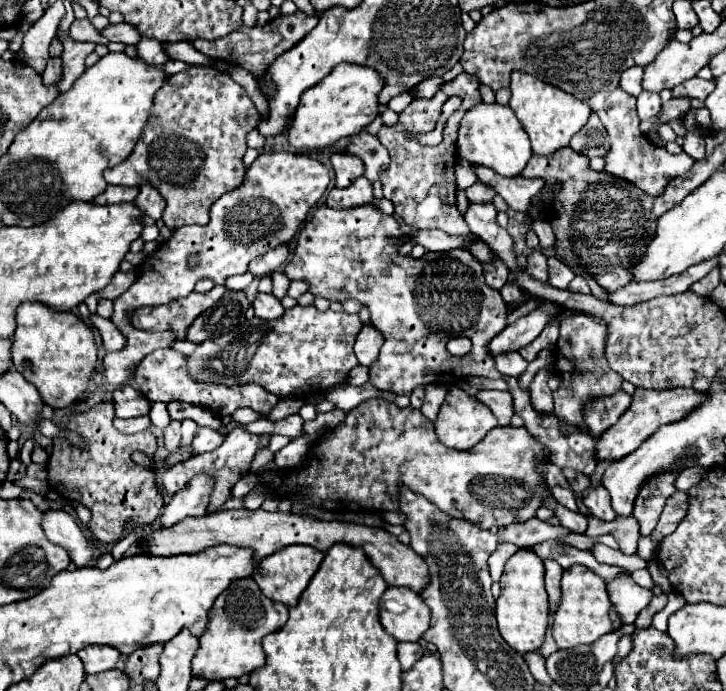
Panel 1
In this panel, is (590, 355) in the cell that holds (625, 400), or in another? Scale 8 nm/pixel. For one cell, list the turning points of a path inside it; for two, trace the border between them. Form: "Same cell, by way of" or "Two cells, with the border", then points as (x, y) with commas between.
Two cells, with the border (588, 432), (588, 426), (584, 422), (584, 406), (586, 406), (589, 401), (598, 398), (609, 398), (611, 395), (616, 395), (617, 391), (622, 390)

